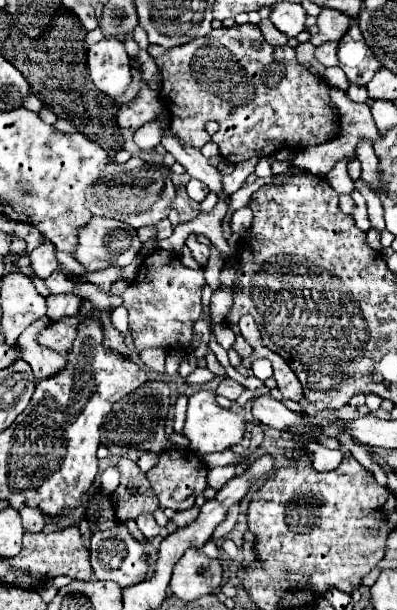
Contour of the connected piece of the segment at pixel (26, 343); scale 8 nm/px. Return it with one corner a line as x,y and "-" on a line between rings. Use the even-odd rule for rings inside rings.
50,321
48,323
44,323
44,325
30,325
20,337
18,337
18,345
20,345
20,357
26,361
26,363
30,363
30,367
32,367
32,371
34,371
34,375
36,375
36,379
40,381
42,377
50,377
50,373
58,373
58,369
62,369
62,365
66,365
66,359
62,357
62,355
58,355
56,351
52,351
52,349
48,349
48,347
44,347
44,345
40,345
36,339
38,339
38,335
42,333
42,329
46,329
50,325

